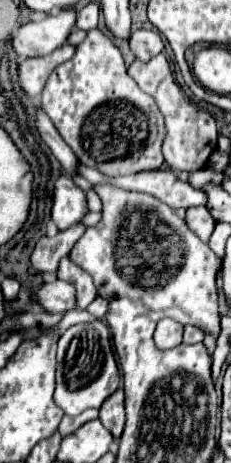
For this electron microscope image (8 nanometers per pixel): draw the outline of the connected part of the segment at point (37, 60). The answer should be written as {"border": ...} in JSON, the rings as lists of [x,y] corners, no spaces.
{"border":[[[66,43],[62,47],[58,47],[54,53],[46,55],[46,57],[26,57],[20,59],[20,85],[22,89],[32,97],[38,99],[50,73],[64,61],[68,61],[74,55],[76,47]]]}

